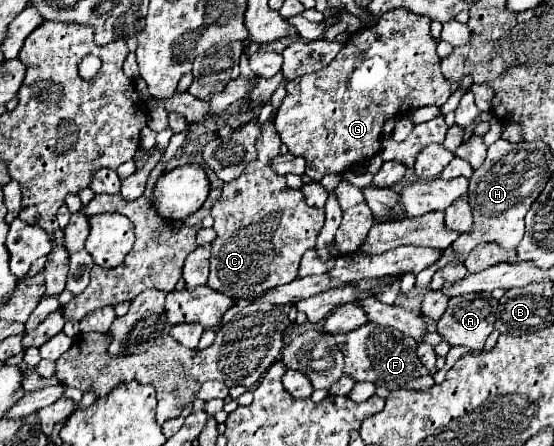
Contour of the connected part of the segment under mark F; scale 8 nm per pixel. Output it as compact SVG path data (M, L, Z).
M367 323L355 331L335 335L339 349L345 357L343 373L355 381L369 381L377 387L387 387L389 391L395 389L413 389L413 391L427 391L435 385L431 373L421 365L417 357L417 343L415 339L403 335L391 327L379 327L377 323Z

